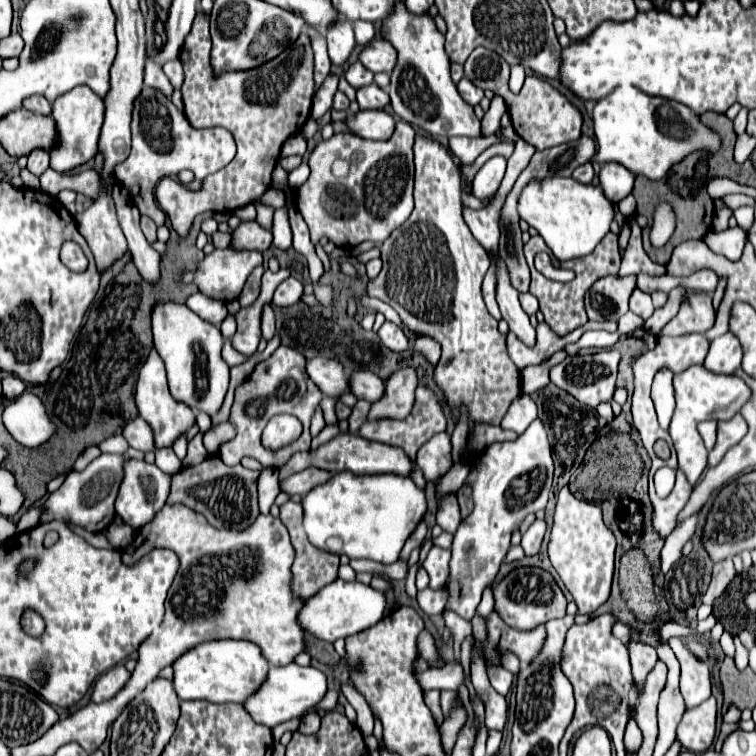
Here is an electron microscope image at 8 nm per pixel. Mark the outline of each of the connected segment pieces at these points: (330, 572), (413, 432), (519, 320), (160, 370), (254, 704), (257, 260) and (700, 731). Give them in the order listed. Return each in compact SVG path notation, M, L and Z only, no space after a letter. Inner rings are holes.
M292 500L286 502L280 508L280 520L288 528L292 546L296 550L296 564L292 566L292 572L294 572L294 584L292 584L294 586L294 592L300 598L310 598L322 586L326 586L326 584L330 584L330 582L334 582L338 578L338 556L336 554L330 554L326 550L318 550L314 544L310 544L310 540L306 538L304 526L302 526L302 506L300 504L296 504Z
M418 386L416 388L416 402L412 409L412 414L406 420L376 420L376 422L364 422L358 430L358 434L366 440L374 440L374 442L386 442L392 446L400 446L406 450L406 454L414 464L416 463L416 452L422 444L426 444L434 434L444 432L446 428L446 416L442 412L442 406L438 404L436 396L426 388L426 386Z
M498 258L498 288L496 288L496 300L502 312L502 318L508 322L510 332L514 332L518 338L522 338L522 342L526 342L526 346L534 344L534 334L536 330L532 328L528 314L522 310L520 302L518 302L518 290L512 288L510 280L508 280L508 272L504 262Z
M156 350L150 352L148 360L144 362L144 366L140 370L138 384L136 384L136 406L138 406L140 416L154 430L156 448L172 446L172 442L194 424L194 410L190 410L190 406L184 406L184 402L178 402L170 394L170 388L168 388L168 382L166 382L166 372L164 372L164 366L162 366L162 358L158 358Z
M290 664L282 668L270 668L266 682L260 686L256 694L252 694L244 702L244 708L250 712L250 716L256 722L266 724L268 728L274 728L276 724L288 722L292 718L300 718L306 712L314 710L320 704L320 700L326 696L326 692L328 692L328 682L326 682L324 672L312 666Z
M214 250L208 254L194 272L190 272L190 280L198 286L198 292L222 300L232 302L240 296L248 276L256 266L262 264L260 252L236 252L236 250Z
M710 696L700 706L694 706L684 712L678 724L678 742L690 752L704 752L714 742L716 734L716 698Z

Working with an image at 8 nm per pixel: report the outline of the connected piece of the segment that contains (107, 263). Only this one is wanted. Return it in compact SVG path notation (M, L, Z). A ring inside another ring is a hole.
M106 192L88 210L76 214L74 218L80 234L94 252L100 274L128 252L128 242L118 224L116 206Z

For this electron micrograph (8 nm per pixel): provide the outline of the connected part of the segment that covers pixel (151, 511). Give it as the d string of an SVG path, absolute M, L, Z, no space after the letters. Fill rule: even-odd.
M128 460L124 470L126 474L124 474L120 494L116 500L116 512L126 524L130 524L134 530L140 530L142 526L146 526L146 522L154 520L154 514L158 514L162 506L166 506L172 474L166 474L156 464L146 464L144 460Z

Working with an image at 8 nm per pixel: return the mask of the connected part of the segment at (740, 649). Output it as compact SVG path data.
M738 636L734 638L734 644L736 644L736 656L734 656L734 660L736 660L736 666L740 668L740 670L744 670L746 666L748 666L749 661L749 652L740 644L740 640L738 640Z

